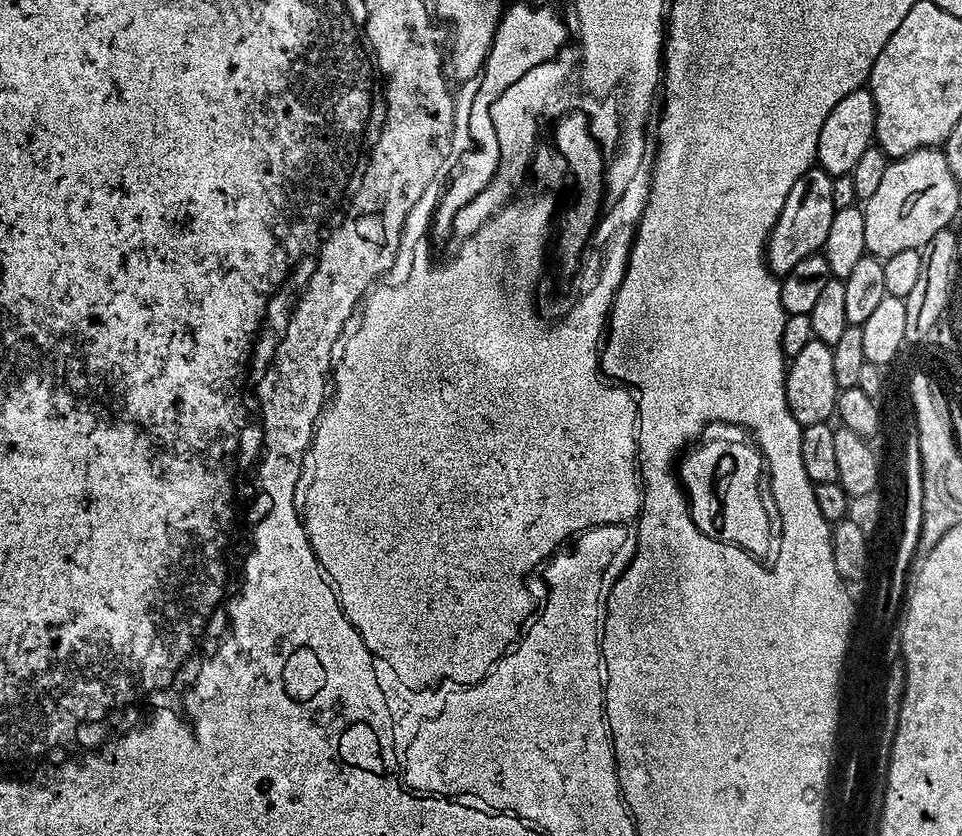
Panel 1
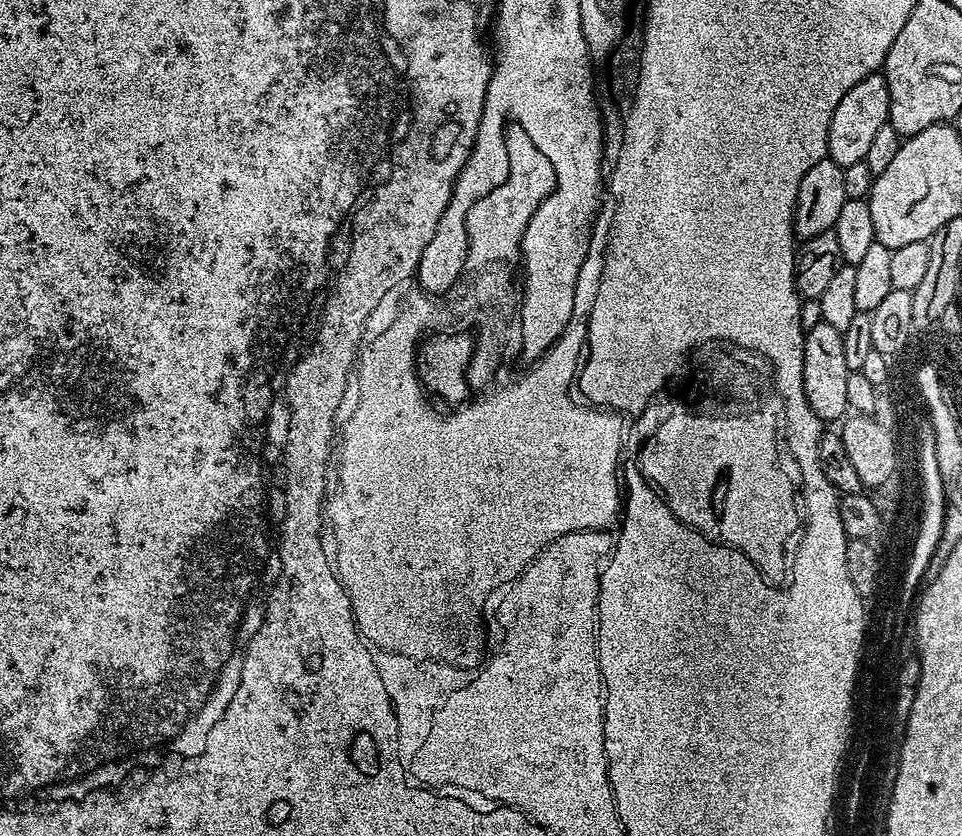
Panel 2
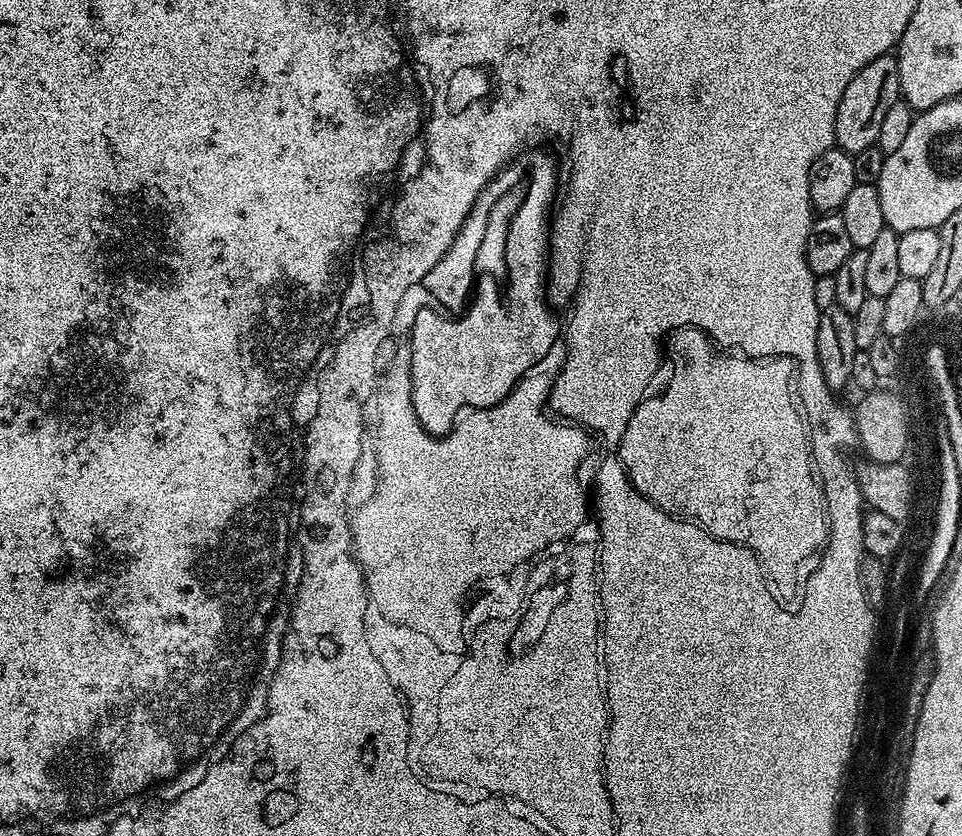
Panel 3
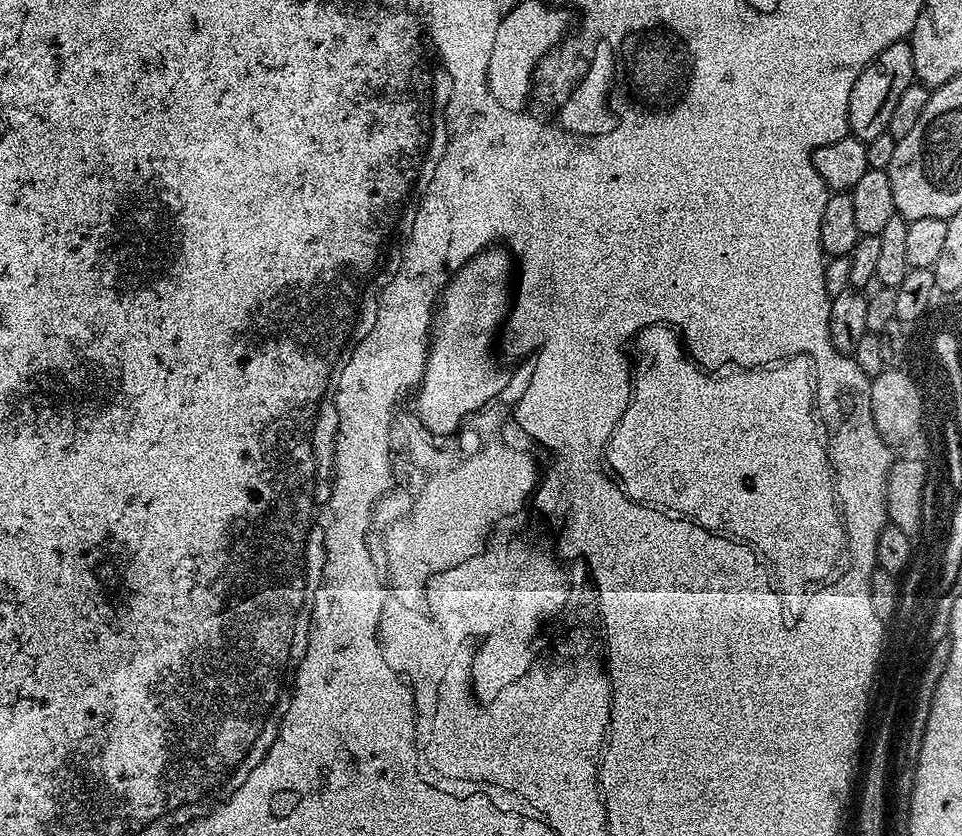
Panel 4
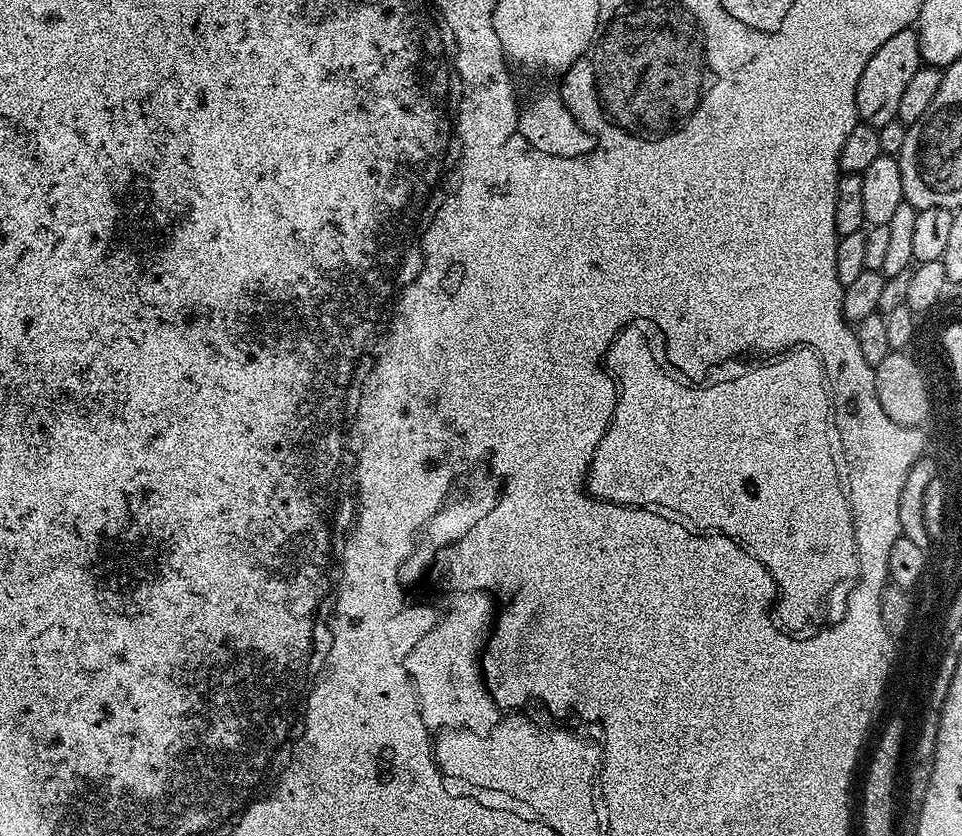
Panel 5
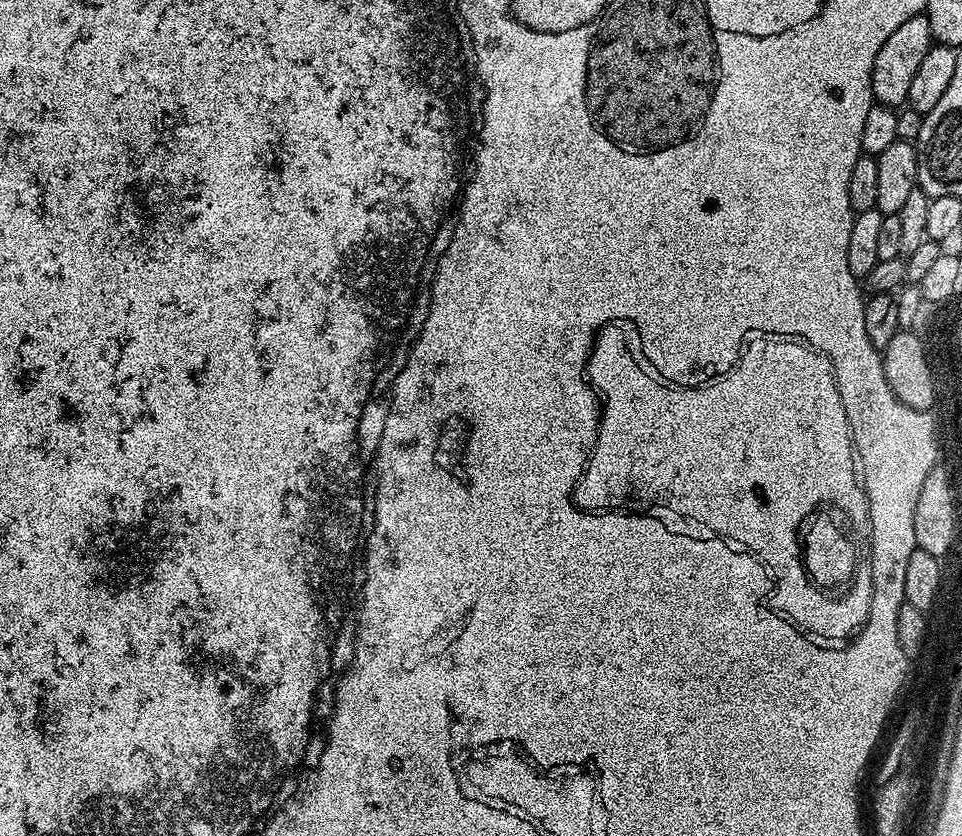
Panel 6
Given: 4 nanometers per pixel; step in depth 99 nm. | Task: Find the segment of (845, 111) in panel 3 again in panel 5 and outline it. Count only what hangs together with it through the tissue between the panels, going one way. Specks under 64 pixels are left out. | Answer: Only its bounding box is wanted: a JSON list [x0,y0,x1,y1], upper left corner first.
[856,27,922,129]

